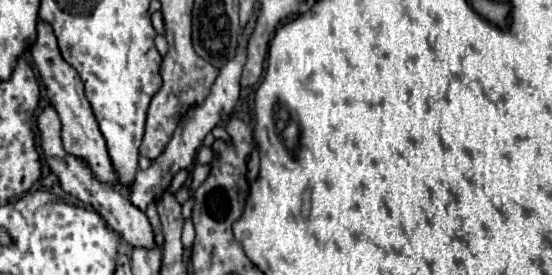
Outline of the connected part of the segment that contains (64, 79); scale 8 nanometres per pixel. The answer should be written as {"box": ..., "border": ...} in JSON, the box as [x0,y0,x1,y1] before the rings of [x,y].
{"box":[31,20,121,190],"border":[[[39,20],[37,24],[37,40],[35,44],[31,46],[31,58],[41,74],[41,80],[45,82],[45,88],[47,88],[47,96],[51,100],[51,104],[55,106],[59,118],[61,118],[61,124],[63,124],[63,130],[61,130],[61,136],[63,136],[63,144],[65,144],[65,150],[67,152],[73,152],[73,156],[81,156],[83,160],[89,160],[89,166],[93,168],[93,172],[97,172],[97,178],[99,180],[105,180],[107,184],[111,184],[113,188],[121,190],[121,186],[117,184],[117,178],[115,178],[115,172],[113,172],[113,164],[109,160],[109,154],[107,154],[107,146],[105,146],[105,138],[97,126],[97,120],[93,116],[93,110],[91,110],[91,104],[83,92],[83,82],[77,74],[77,70],[73,66],[69,66],[59,48],[57,48],[57,38],[53,34],[53,28]]]}

